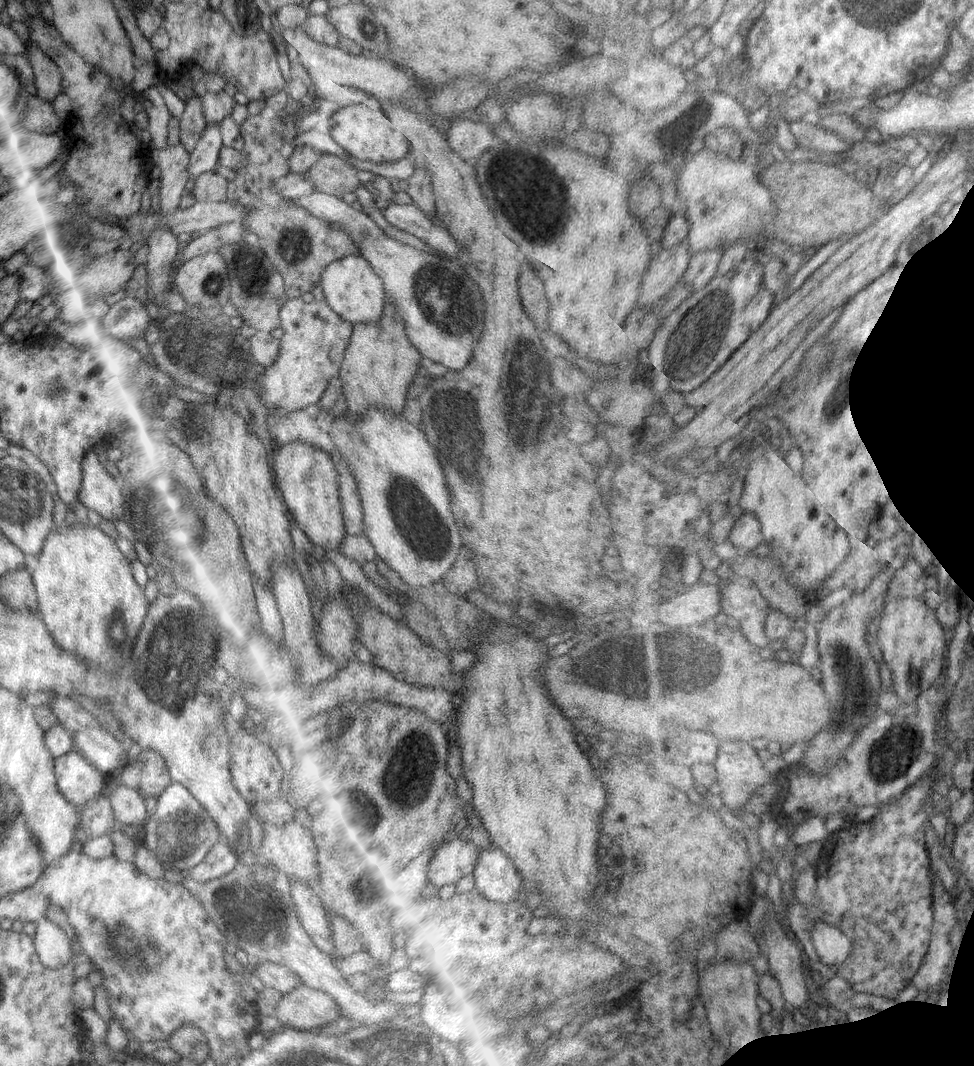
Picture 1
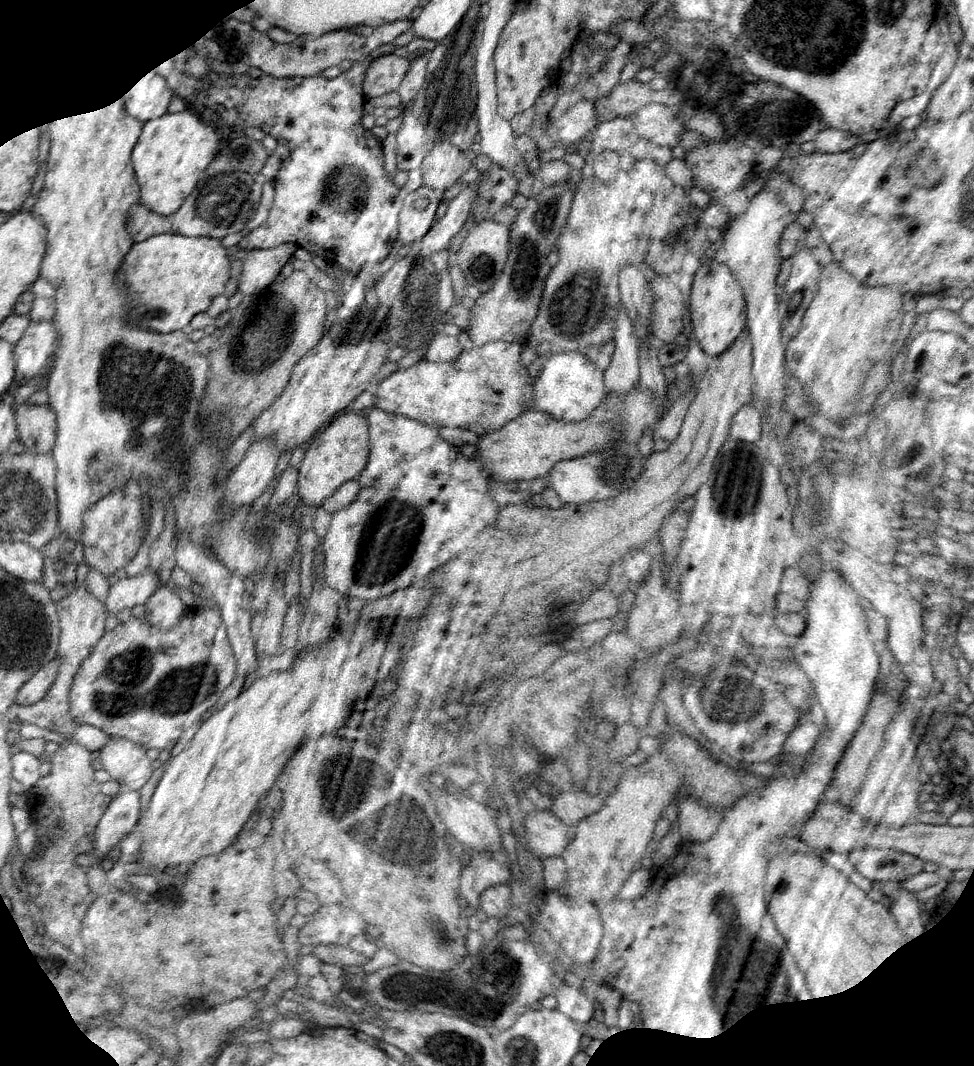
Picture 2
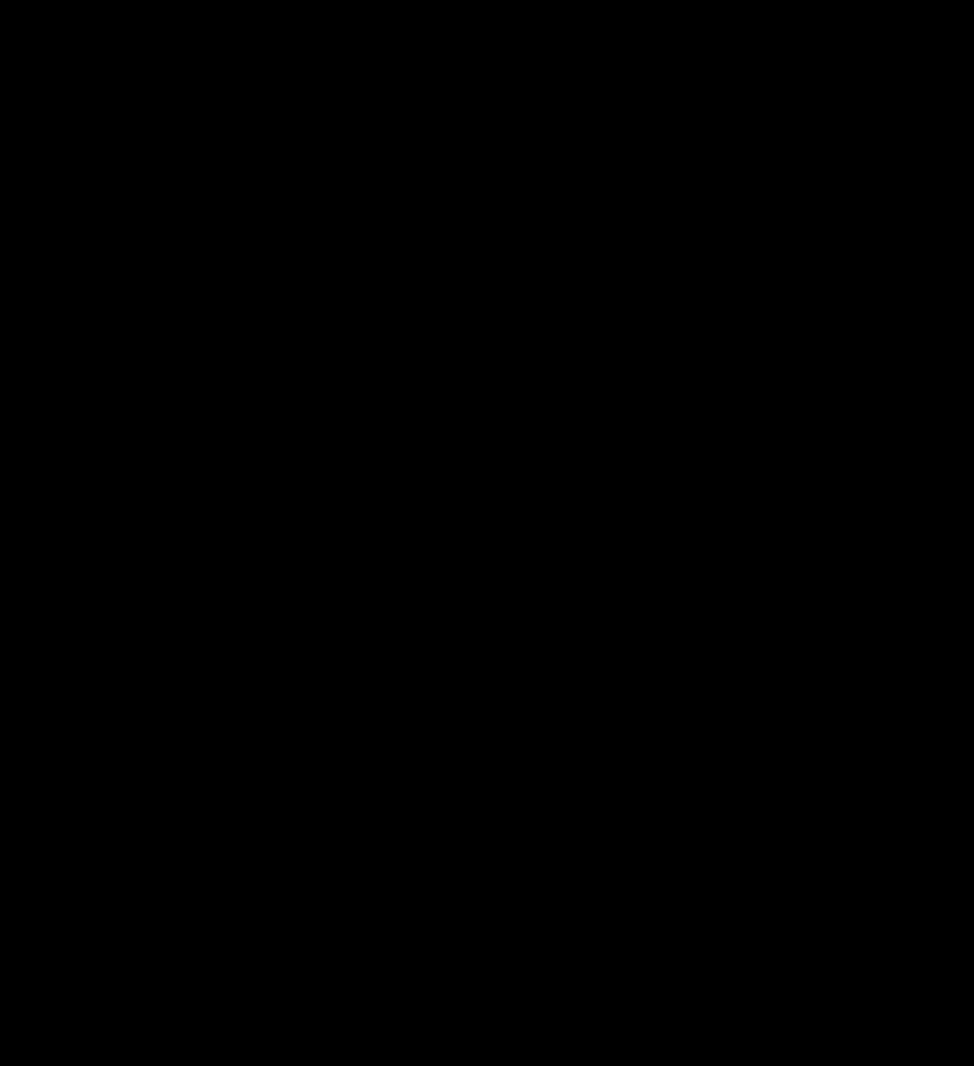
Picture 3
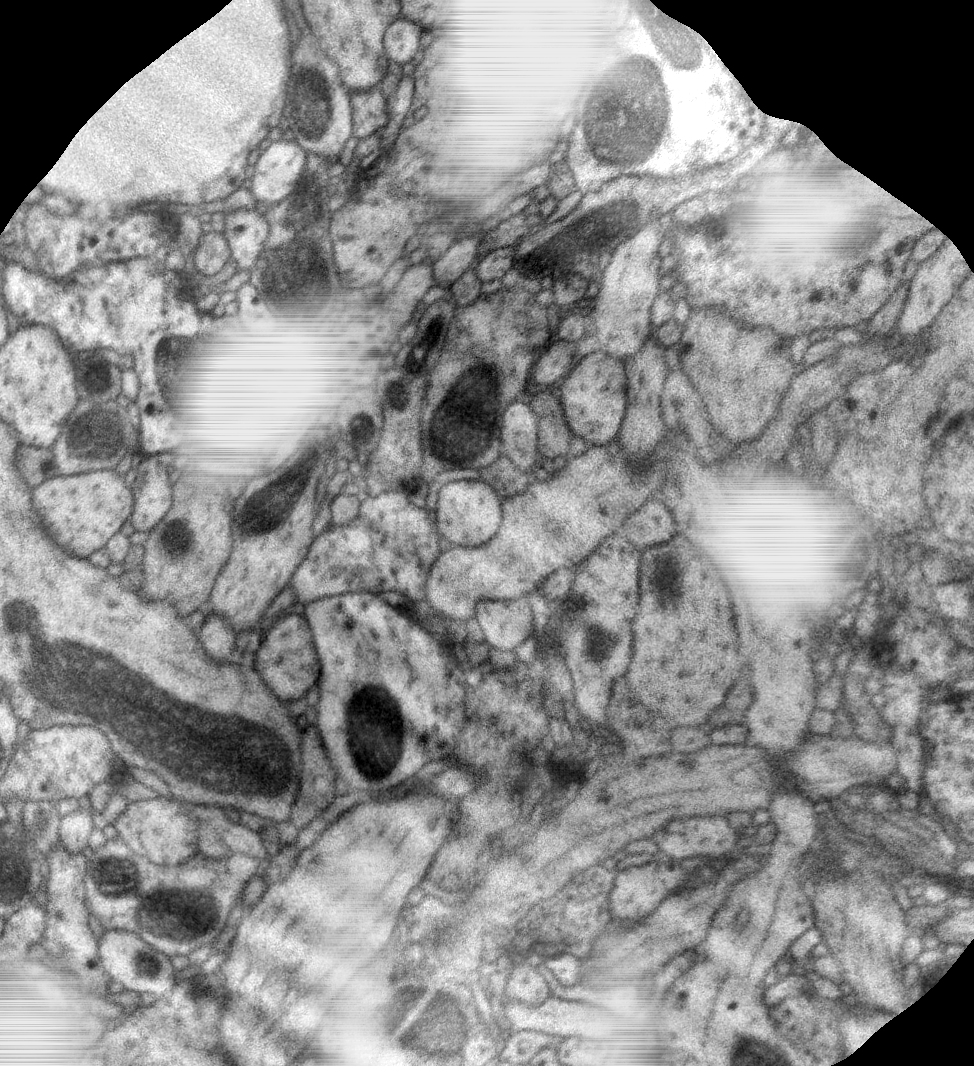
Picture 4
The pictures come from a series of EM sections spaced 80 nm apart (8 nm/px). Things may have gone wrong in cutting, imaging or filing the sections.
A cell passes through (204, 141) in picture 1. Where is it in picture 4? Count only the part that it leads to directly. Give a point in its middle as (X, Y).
(493, 265)

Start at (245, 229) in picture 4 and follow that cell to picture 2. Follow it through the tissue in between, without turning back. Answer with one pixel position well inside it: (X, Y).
(415, 76)

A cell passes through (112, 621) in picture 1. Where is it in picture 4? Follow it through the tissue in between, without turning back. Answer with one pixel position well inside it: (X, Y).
(85, 512)

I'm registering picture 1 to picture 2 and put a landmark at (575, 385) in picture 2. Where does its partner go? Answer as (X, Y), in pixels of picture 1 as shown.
(350, 273)

